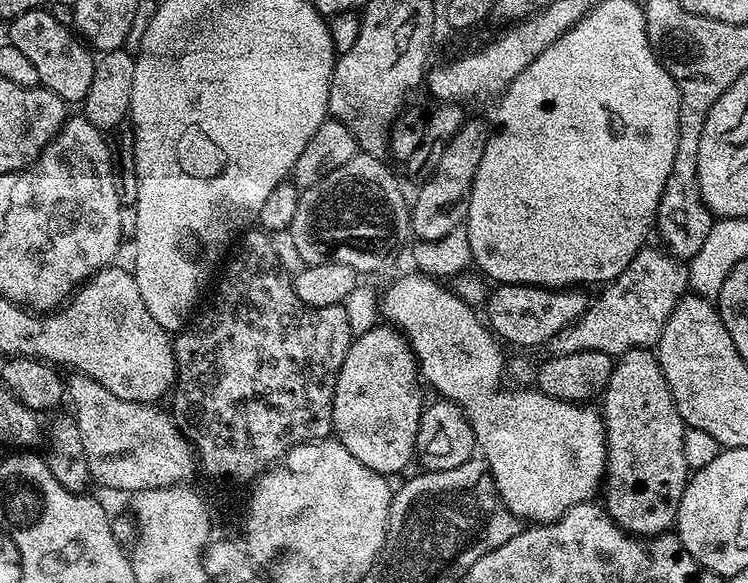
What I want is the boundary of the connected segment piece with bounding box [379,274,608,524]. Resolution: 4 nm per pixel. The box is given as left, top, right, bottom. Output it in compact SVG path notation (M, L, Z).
M411 274L412 276L400 276L388 289L385 290L384 296L379 297L379 315L388 320L387 323L396 331L401 332L408 345L412 348L412 352L416 355L418 371L422 377L423 383L428 384L436 391L437 397L449 400L458 405L462 411L468 416L470 426L476 435L476 446L479 455L488 464L488 468L492 472L492 477L496 483L496 493L502 498L502 502L511 510L513 516L520 517L524 522L535 522L536 524L549 524L551 520L561 520L574 506L585 502L592 502L597 499L598 493L601 491L604 483L604 467L606 466L606 458L608 457L608 447L604 441L604 421L601 413L596 412L584 402L573 402L571 400L559 400L553 396L539 390L517 390L515 387L500 388L500 379L503 381L506 376L506 356L500 353L502 344L494 335L491 328L483 319L476 317L477 309L467 304L460 296L457 296L451 287L443 288L439 279L423 274Z

